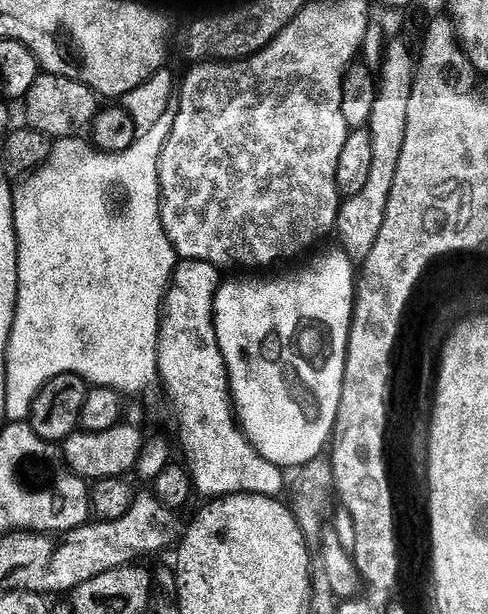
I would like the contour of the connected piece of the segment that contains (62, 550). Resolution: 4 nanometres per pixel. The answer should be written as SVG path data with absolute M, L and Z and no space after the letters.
M139 492L122 518L96 521L93 522L93 527L83 525L71 531L67 538L68 543L62 546L59 544L57 549L53 550L49 562L44 561L44 569L40 569L40 573L30 575L27 592L41 595L60 591L66 593L104 572L137 562L137 557L162 552L172 541L172 529L164 525L164 516L164 505L155 494Z

